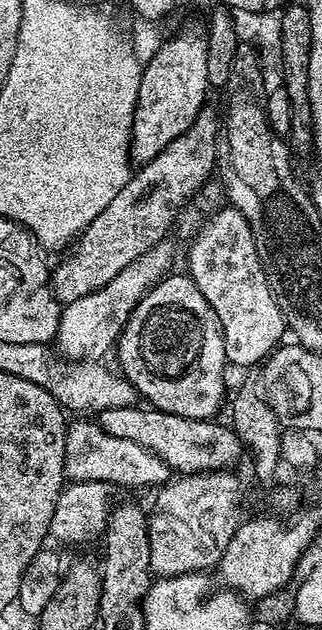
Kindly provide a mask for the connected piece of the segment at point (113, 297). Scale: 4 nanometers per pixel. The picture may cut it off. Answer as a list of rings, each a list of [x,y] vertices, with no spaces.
[[[169,239],[162,240],[152,250],[148,250],[132,266],[124,266],[112,282],[108,282],[100,290],[92,294],[84,294],[84,298],[76,298],[76,302],[62,308],[62,317],[56,337],[56,348],[68,360],[101,361],[106,351],[117,345],[128,318],[136,310],[143,296],[151,288],[155,288],[171,271],[174,264],[174,248]]]

